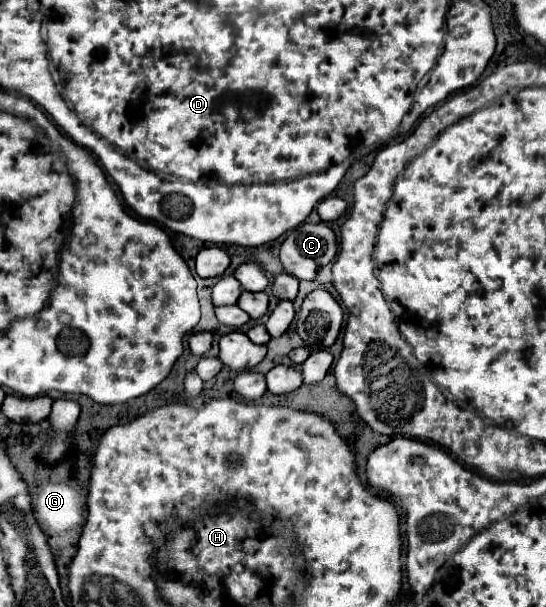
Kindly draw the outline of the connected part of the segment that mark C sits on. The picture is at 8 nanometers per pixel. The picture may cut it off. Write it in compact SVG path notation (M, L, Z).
M301 224L295 230L289 232L285 242L281 244L281 264L285 266L285 272L295 276L297 280L313 280L317 270L325 264L329 264L337 254L337 236L335 232L325 224Z

